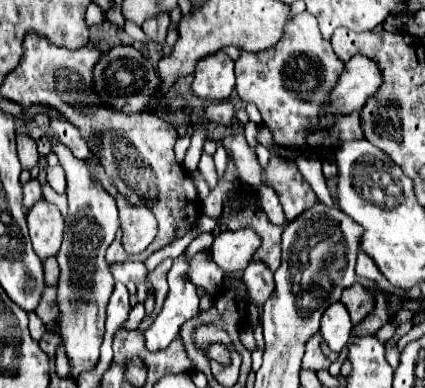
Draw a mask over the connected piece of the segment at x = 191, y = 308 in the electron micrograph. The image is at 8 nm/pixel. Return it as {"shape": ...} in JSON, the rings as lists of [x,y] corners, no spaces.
{"shape":[[[178,256],[168,272],[170,292],[162,306],[162,312],[144,332],[146,348],[150,352],[164,350],[174,340],[174,336],[178,336],[180,326],[202,312],[196,288],[188,284],[188,280],[184,280],[184,272],[188,272],[188,262],[184,260],[184,256]]]}

